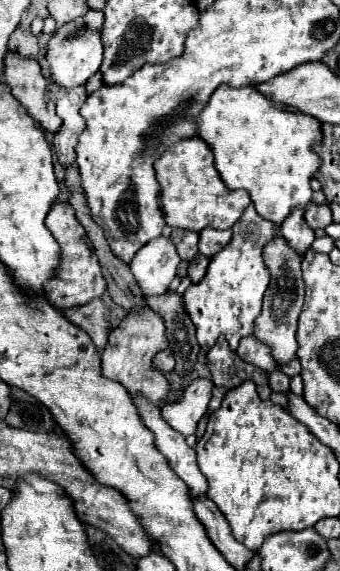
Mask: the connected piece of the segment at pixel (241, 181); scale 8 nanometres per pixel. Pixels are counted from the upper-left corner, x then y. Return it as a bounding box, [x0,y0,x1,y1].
[197,84,323,224]

